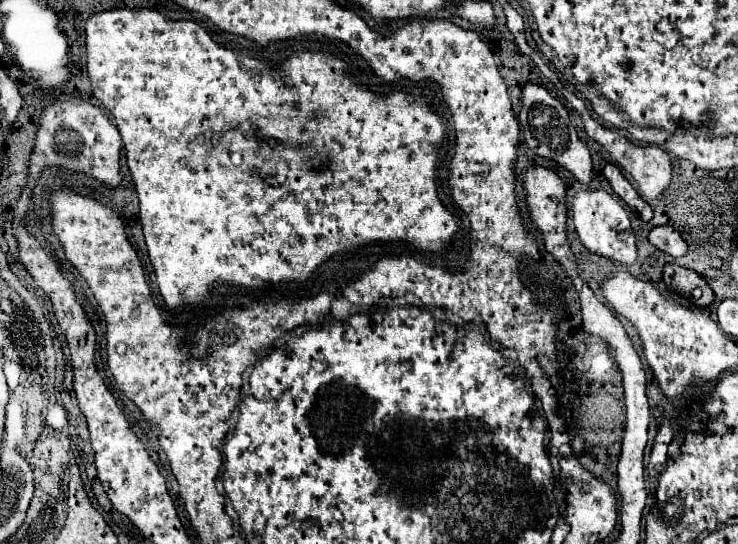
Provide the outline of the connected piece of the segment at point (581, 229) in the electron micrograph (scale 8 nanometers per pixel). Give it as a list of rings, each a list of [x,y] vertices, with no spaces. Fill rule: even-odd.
[[[579,189],[573,197],[573,223],[581,243],[595,255],[603,255],[611,261],[621,261],[623,265],[633,265],[637,261],[637,245],[635,235],[631,231],[631,223],[627,211],[603,189]]]

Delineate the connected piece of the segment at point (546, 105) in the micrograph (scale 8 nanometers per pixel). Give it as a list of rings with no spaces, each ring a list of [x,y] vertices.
[[[527,83],[523,87],[519,123],[523,127],[523,137],[529,145],[529,149],[535,151],[535,155],[539,155],[543,159],[549,159],[555,165],[567,169],[583,185],[589,185],[593,181],[593,165],[591,165],[589,149],[587,149],[585,143],[579,141],[579,137],[577,137],[577,133],[575,133],[575,129],[569,121],[569,113],[559,99],[551,97],[543,87]]]

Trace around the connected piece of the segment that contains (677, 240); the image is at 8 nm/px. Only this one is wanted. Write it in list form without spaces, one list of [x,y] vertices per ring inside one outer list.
[[[665,225],[665,227],[655,227],[655,229],[649,233],[649,241],[651,241],[657,249],[661,249],[661,251],[673,255],[673,257],[683,257],[683,255],[687,253],[687,243],[685,243],[683,237],[681,237],[673,227],[669,227],[669,225]]]

